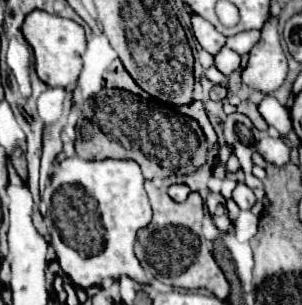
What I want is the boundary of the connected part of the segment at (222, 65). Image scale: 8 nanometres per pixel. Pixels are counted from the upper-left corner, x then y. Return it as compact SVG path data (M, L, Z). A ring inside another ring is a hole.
M223 48L217 56L215 56L215 68L223 74L231 74L233 70L239 68L239 62L241 62L241 56L229 48Z

